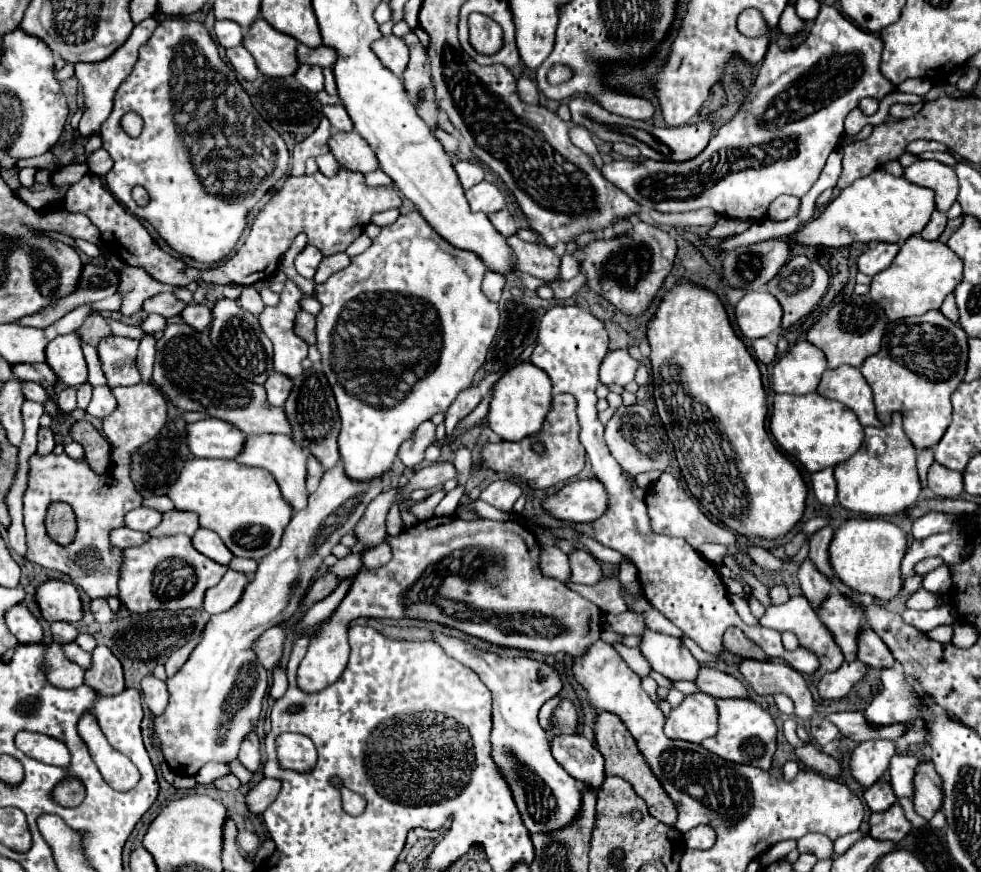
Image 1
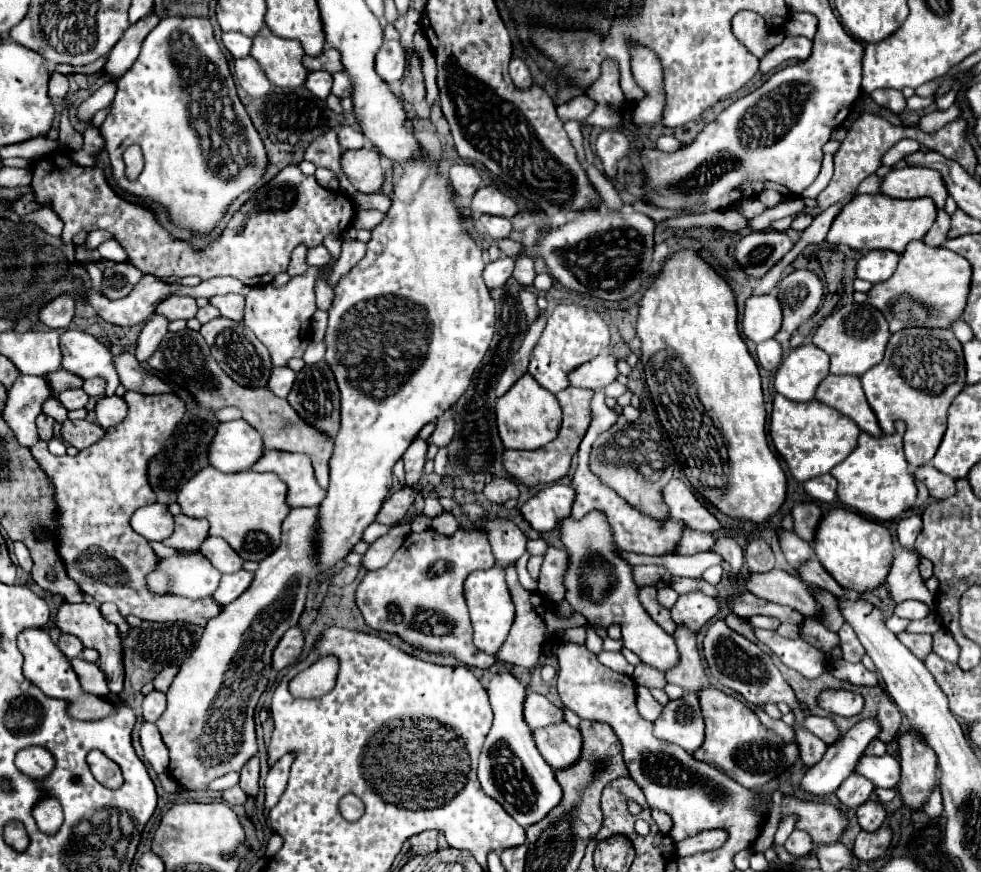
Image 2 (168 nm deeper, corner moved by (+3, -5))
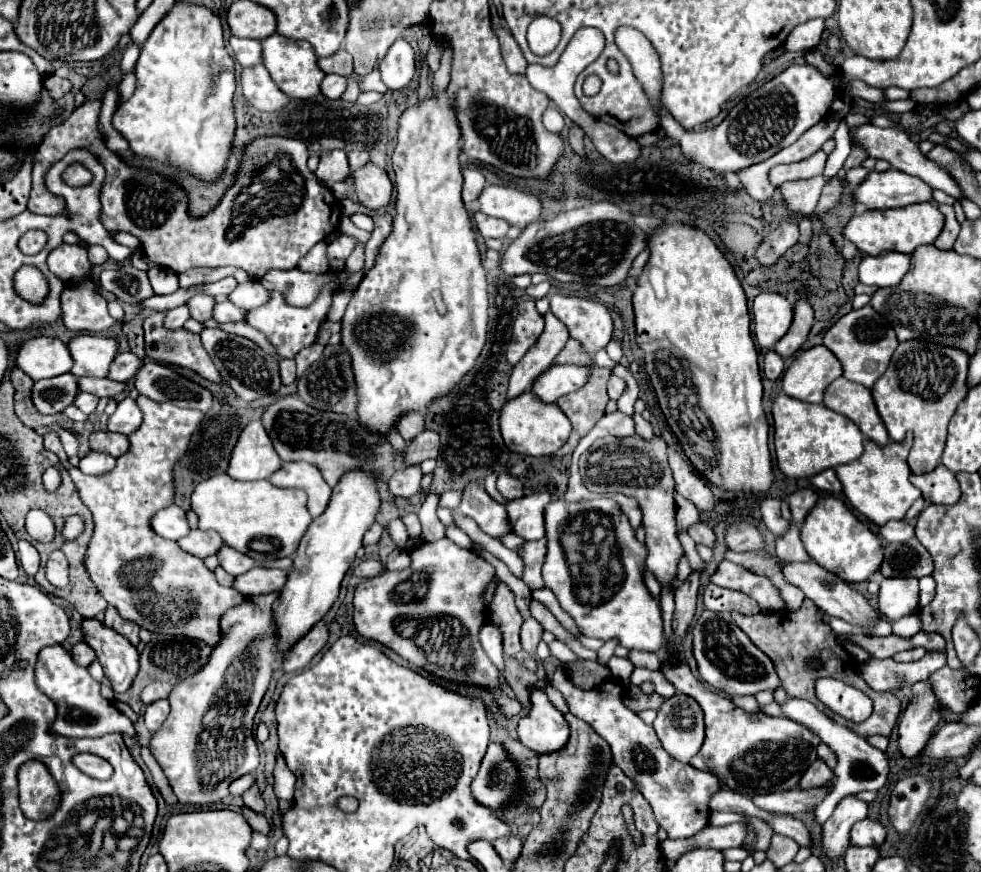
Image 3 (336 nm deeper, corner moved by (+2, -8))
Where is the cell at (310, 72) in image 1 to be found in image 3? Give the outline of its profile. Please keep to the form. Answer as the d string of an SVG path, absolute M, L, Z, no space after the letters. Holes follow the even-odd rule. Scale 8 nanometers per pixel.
M327 75L321 85L321 93L329 99L341 99L347 89L347 79L341 75Z

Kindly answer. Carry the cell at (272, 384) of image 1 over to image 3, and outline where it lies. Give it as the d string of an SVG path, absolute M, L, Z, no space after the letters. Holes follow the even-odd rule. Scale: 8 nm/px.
M283 359L279 363L281 369L281 377L283 377L283 385L289 385L295 381L295 361L293 359Z

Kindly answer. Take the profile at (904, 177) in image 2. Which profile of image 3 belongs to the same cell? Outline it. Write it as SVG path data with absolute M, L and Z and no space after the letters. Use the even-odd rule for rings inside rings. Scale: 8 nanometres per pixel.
M897 169L883 173L871 171L853 191L853 199L867 209L895 209L931 201L931 187L919 181L919 177L911 177Z

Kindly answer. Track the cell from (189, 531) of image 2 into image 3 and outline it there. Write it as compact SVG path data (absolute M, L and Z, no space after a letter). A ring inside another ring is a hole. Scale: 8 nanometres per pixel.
M193 529L187 537L179 539L177 543L181 549L185 549L187 553L195 553L201 559L215 555L223 547L223 539L219 537L219 533L201 531L201 529Z

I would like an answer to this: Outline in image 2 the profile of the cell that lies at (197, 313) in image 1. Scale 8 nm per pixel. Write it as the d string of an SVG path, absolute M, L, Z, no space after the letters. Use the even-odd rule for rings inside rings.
M204 306L204 308L200 308L198 310L198 314L196 314L196 318L198 318L198 322L200 324L206 324L206 322L210 322L210 320L214 320L214 318L218 318L220 316L220 312L218 312L218 308L214 308L214 306Z

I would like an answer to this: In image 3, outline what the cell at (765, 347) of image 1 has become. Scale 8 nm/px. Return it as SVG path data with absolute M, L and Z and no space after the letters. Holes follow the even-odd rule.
M767 351L765 355L765 363L763 363L763 371L765 371L765 377L775 381L781 377L785 365L783 365L783 359L775 353L775 351Z

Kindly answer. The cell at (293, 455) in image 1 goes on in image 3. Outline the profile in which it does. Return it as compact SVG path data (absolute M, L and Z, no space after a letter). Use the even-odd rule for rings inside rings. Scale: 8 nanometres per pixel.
M283 463L283 469L279 469L279 473L273 473L269 481L281 489L303 489L309 497L307 507L313 519L325 511L331 497L331 487L325 483L319 469L311 463Z

